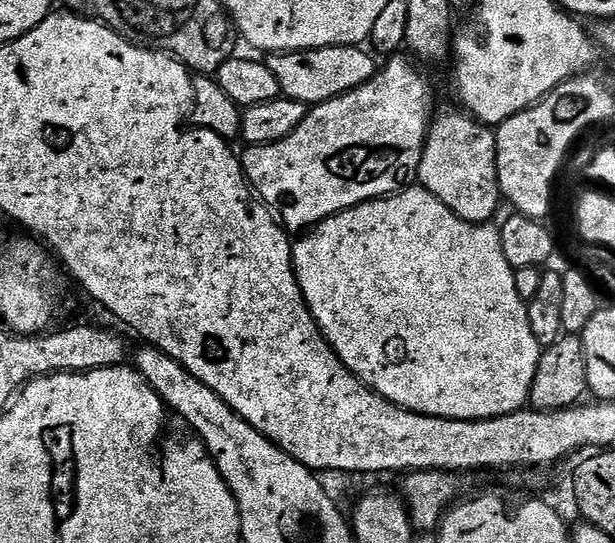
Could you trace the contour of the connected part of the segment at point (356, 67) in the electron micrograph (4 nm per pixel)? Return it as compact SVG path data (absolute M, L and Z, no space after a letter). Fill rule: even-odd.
M329 46L272 54L269 55L268 65L285 97L297 102L317 104L338 98L341 94L360 88L368 80L372 80L376 69L373 57L375 58L375 55L362 46Z

